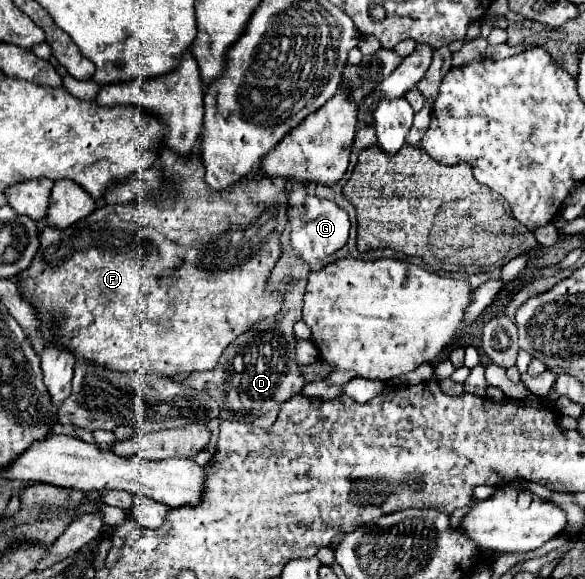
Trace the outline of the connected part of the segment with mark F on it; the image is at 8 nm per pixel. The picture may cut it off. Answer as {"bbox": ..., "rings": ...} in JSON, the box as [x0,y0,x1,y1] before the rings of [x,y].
{"bbox":[20,78,358,376],"rings":[[[344,78],[340,80],[340,90],[328,100],[328,106],[324,106],[324,110],[318,110],[316,114],[312,114],[312,118],[304,118],[304,126],[296,126],[296,130],[292,130],[292,134],[288,134],[288,138],[284,138],[284,142],[280,142],[280,146],[276,146],[276,150],[272,150],[272,154],[266,154],[260,162],[260,170],[264,174],[256,174],[252,178],[244,178],[244,182],[238,182],[236,186],[232,186],[232,190],[224,190],[224,192],[216,192],[212,190],[206,182],[204,182],[204,166],[202,160],[198,158],[198,148],[194,146],[192,154],[188,158],[180,158],[174,150],[170,150],[166,144],[162,144],[158,148],[158,156],[160,156],[160,166],[162,166],[162,190],[170,190],[176,192],[176,198],[140,198],[132,204],[116,204],[116,206],[100,206],[96,208],[88,218],[72,224],[70,228],[58,230],[52,226],[46,226],[42,230],[40,236],[40,248],[34,256],[34,260],[30,262],[30,266],[20,274],[20,292],[22,296],[42,314],[42,318],[46,320],[46,326],[52,322],[52,318],[62,316],[64,320],[56,326],[54,330],[54,338],[64,344],[68,350],[72,350],[76,354],[78,360],[86,360],[110,370],[120,370],[120,372],[160,372],[164,376],[176,376],[180,372],[190,374],[192,370],[212,370],[218,362],[218,358],[222,356],[224,348],[240,334],[244,334],[252,324],[256,324],[262,318],[274,316],[280,308],[282,308],[282,294],[280,292],[266,292],[266,282],[268,276],[272,272],[272,268],[276,266],[276,262],[282,256],[280,250],[280,234],[284,230],[284,226],[288,224],[288,192],[286,192],[286,184],[288,178],[298,180],[298,182],[338,182],[342,178],[342,174],[348,168],[350,162],[350,152],[352,152],[352,142],[354,142],[354,134],[356,134],[356,124],[358,124],[358,104],[352,102],[352,98],[348,98],[350,94],[350,86],[344,86]]]}

